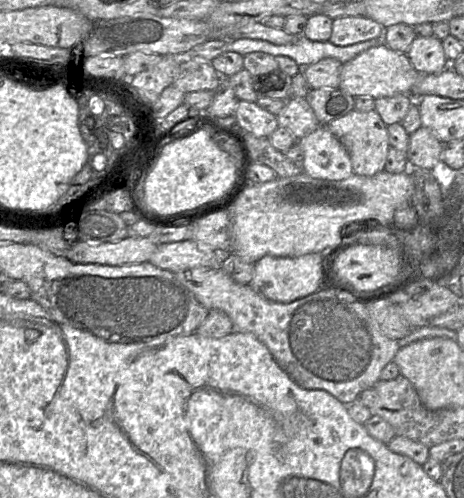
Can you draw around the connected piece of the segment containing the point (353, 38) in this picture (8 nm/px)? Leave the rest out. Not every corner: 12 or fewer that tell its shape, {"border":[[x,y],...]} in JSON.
{"border":[[366,16],[333,19],[329,41],[348,46],[382,39]]}

